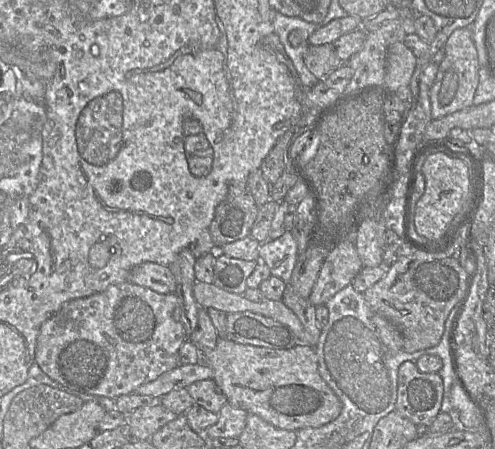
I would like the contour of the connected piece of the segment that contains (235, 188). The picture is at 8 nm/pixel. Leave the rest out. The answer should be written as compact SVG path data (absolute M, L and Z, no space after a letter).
M231 184L227 196L217 205L214 218L209 226L209 232L216 247L240 240L251 233L259 207L246 184Z

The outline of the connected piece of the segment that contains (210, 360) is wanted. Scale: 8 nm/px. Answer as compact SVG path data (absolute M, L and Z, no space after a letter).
M219 337L213 350L202 353L202 361L212 368L212 379L229 404L257 415L277 428L297 431L319 427L335 420L342 411L340 399L319 373L315 347L309 344L295 345L289 349L272 349Z

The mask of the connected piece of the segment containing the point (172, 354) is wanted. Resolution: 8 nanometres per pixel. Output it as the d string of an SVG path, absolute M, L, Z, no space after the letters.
M124 282L111 285L102 292L65 302L41 325L36 342L35 362L45 374L60 384L61 389L82 398L84 401L95 400L98 397L115 399L120 395L134 393L140 386L155 380L160 375L180 365L179 350L186 340L185 328L180 315L179 299L175 293L162 294L148 287Z

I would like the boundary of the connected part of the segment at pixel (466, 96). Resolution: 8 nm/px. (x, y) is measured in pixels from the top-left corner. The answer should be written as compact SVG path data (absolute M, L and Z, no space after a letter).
M470 27L455 30L444 46L445 56L430 88L432 119L471 107L479 83L478 54Z

